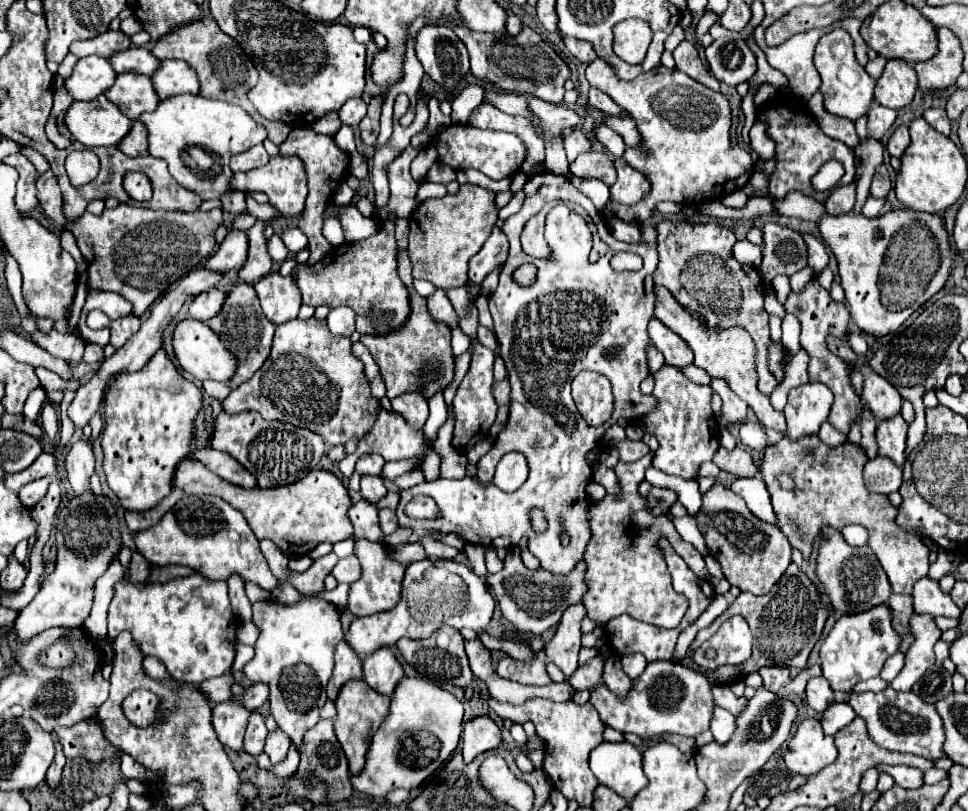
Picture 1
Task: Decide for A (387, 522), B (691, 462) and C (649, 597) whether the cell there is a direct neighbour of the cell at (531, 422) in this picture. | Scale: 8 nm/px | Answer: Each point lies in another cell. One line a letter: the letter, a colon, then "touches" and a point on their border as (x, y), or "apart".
A: touches (397, 517)
B: touches (651, 412)
C: touches (588, 528)

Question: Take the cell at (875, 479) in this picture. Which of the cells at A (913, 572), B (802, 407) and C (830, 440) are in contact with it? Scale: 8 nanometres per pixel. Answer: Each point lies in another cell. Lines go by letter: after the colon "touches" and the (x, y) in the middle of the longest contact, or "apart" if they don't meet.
A: touches (866, 483)
B: apart
C: apart

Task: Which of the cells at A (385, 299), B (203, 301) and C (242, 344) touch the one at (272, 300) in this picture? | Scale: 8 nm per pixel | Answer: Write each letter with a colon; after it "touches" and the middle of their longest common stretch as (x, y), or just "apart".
A: touches (297, 288)
B: apart
C: touches (261, 307)

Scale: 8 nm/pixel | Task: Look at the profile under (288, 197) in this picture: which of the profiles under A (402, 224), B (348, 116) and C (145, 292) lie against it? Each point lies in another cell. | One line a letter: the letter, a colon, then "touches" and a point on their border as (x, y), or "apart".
A: apart
B: apart
C: apart

